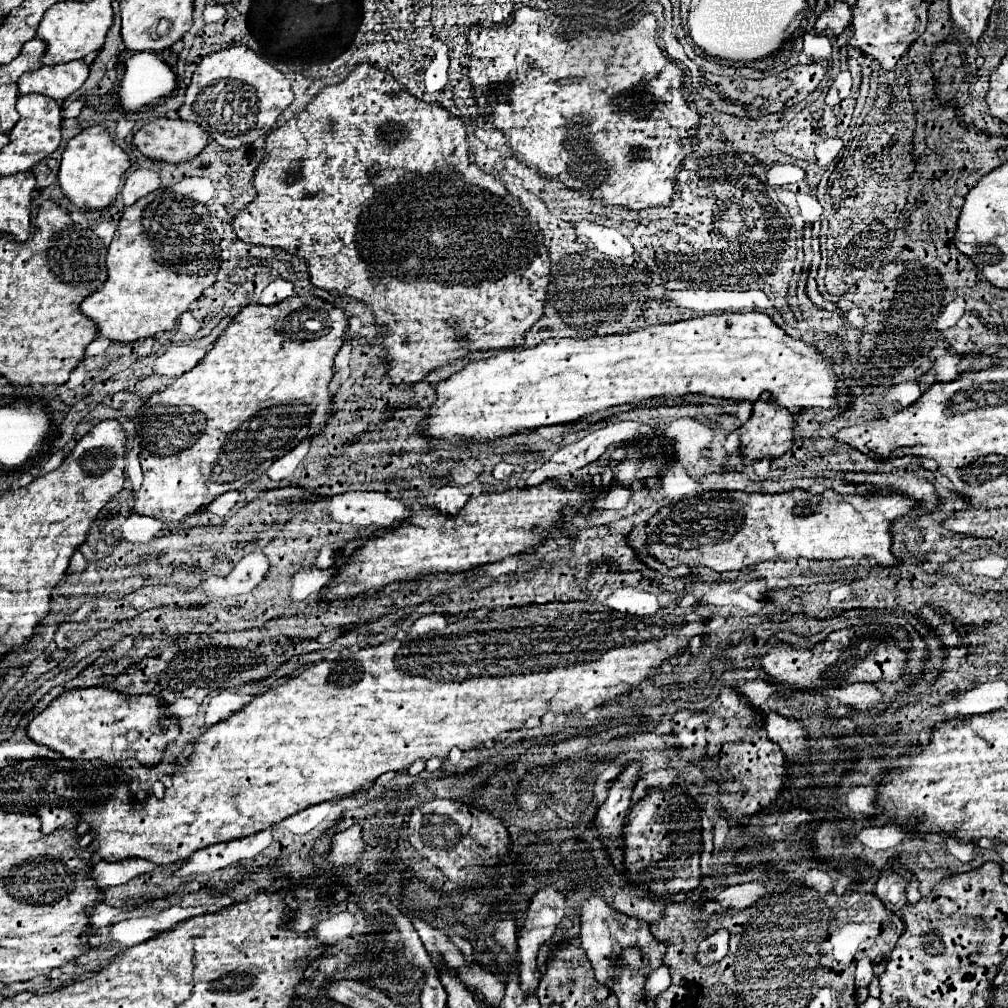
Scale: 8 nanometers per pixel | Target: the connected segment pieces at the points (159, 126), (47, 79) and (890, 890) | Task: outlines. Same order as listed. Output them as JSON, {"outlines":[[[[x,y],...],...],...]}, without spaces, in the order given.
{"outlines":[[[[159,118],[135,132],[133,144],[143,156],[171,164],[195,158],[207,146],[209,134],[187,120]]],[[[75,60],[57,66],[41,66],[19,78],[19,94],[43,94],[53,100],[65,100],[79,90],[89,76],[85,60]]],[[[883,874],[875,886],[875,896],[885,904],[885,908],[897,914],[905,904],[905,880],[899,874]]]]}

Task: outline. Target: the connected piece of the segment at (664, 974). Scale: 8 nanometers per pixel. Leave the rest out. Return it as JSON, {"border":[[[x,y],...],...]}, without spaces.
{"border":[[[661,966],[655,972],[651,972],[651,976],[645,984],[645,996],[647,998],[657,998],[657,994],[665,992],[667,988],[669,988],[669,970],[665,966]]]}

